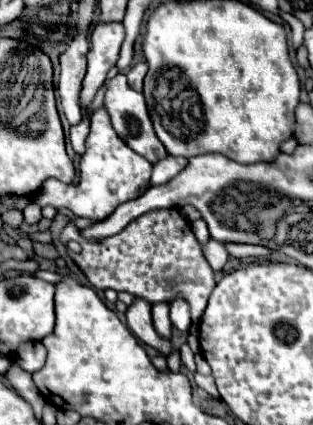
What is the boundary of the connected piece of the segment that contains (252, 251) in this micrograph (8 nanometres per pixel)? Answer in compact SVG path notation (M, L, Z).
M226 245L228 253L238 257L238 259L244 259L244 257L266 257L270 253L270 249L266 247L260 247L260 245Z

